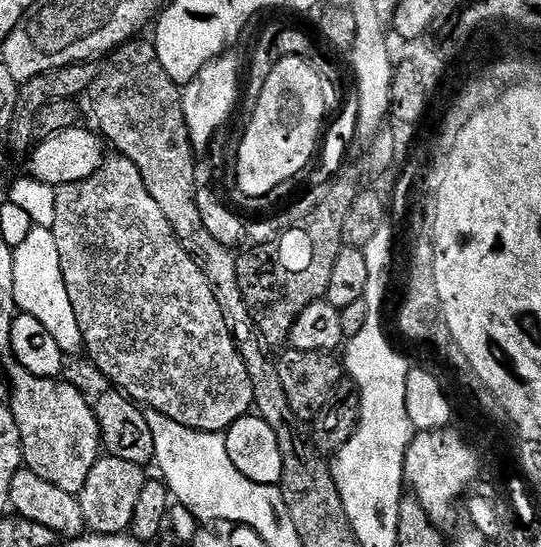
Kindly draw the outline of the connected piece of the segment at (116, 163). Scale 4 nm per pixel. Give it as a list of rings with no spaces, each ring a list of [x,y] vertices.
[[[119,153],[106,157],[101,167],[90,178],[82,182],[73,182],[70,186],[56,187],[55,222],[52,228],[55,236],[55,248],[59,248],[59,268],[63,268],[63,284],[67,288],[67,296],[71,296],[71,308],[75,308],[75,320],[79,320],[79,328],[83,332],[83,350],[97,370],[122,394],[132,398],[142,407],[163,412],[171,420],[183,424],[192,430],[202,430],[208,434],[219,434],[229,429],[235,420],[246,417],[254,409],[251,392],[251,376],[247,376],[247,368],[239,356],[237,346],[233,342],[233,333],[227,328],[227,320],[223,320],[223,312],[219,308],[219,300],[215,300],[215,292],[211,292],[211,284],[207,284],[207,276],[195,264],[195,260],[185,251],[183,244],[175,236],[171,224],[167,224],[167,216],[163,216],[159,204],[147,192],[147,184],[143,184],[143,176],[139,176],[139,168],[131,164]]]

